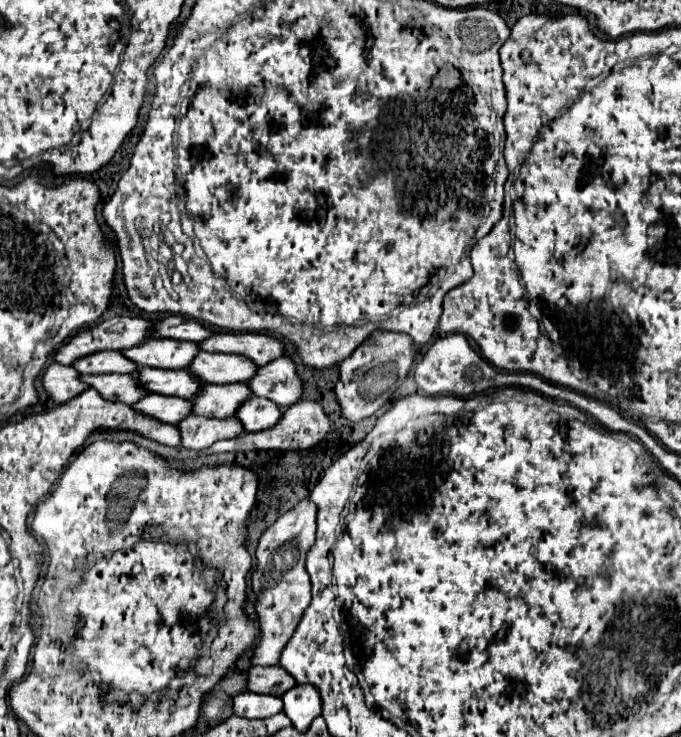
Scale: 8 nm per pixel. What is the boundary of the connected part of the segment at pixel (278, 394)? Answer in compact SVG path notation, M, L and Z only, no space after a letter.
M276 358L266 366L260 366L256 376L246 382L252 396L272 400L280 410L292 406L302 396L302 384L296 374L296 366L290 358Z

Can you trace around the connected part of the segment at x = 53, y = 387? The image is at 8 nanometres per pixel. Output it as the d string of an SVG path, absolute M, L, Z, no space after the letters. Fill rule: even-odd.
M56 362L46 368L42 376L42 386L56 404L64 404L66 400L88 388L78 380L78 372L72 366L62 366Z

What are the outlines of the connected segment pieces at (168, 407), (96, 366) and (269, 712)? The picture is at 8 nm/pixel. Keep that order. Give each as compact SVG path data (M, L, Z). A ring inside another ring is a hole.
M148 394L144 400L138 400L132 410L152 416L156 420L162 420L164 424L178 424L184 416L190 414L190 402L172 398L172 396L160 396L160 394Z
M94 352L92 356L84 356L76 360L76 364L72 366L80 374L108 374L108 372L132 374L138 370L138 366L128 358L124 358L120 352Z
M242 692L234 698L234 714L242 718L270 718L282 710L282 700L276 696L260 696Z

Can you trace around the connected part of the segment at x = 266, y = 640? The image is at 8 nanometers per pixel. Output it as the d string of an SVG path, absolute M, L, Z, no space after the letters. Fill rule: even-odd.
M304 498L280 516L258 540L256 570L252 572L252 592L256 594L258 644L250 662L254 666L276 666L284 644L290 640L304 608L310 604L310 576L304 568L306 552L316 538L316 506Z

